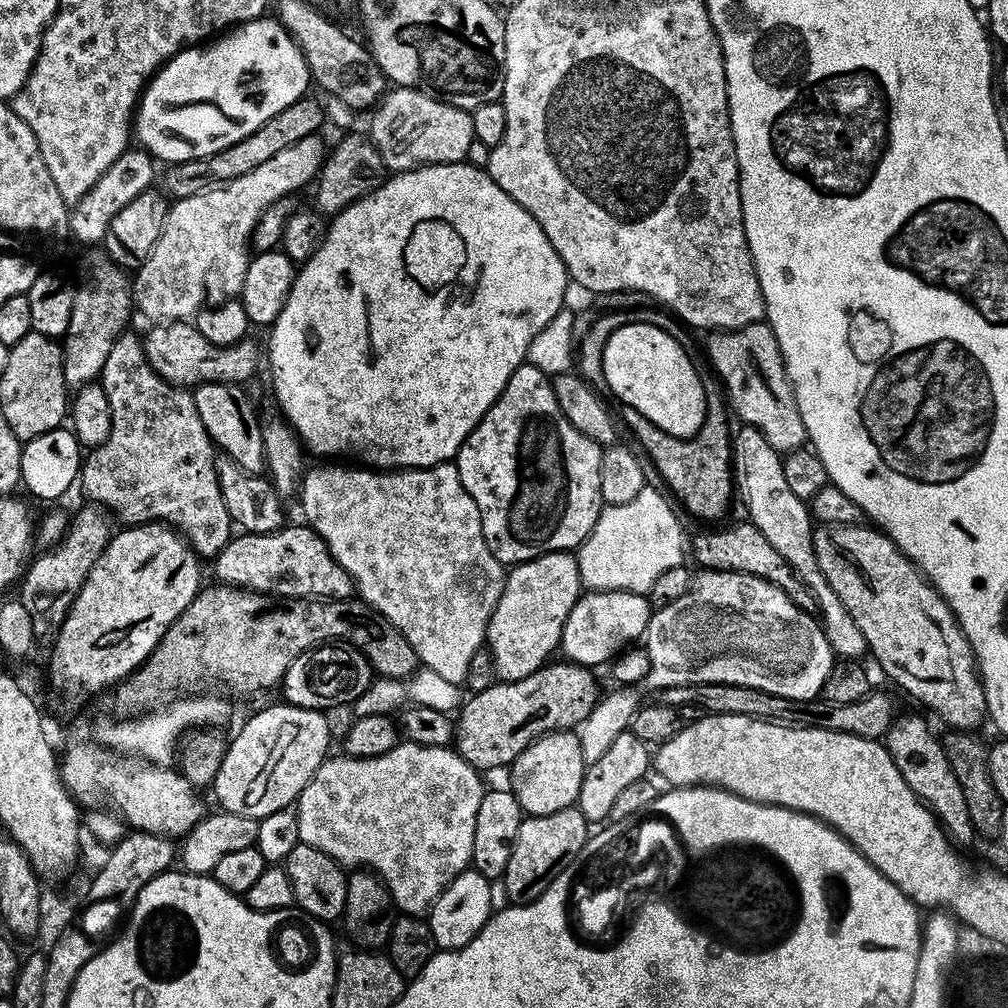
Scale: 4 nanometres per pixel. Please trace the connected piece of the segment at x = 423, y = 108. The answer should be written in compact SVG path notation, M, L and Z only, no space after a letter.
M393 87L375 105L372 114L370 141L377 148L385 169L392 174L411 172L425 164L459 164L467 157L470 142L476 138L469 109L428 96L419 88Z

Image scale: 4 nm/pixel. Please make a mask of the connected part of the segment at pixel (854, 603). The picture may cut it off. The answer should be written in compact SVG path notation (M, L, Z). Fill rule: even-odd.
M820 526L813 531L814 554L826 582L842 598L848 616L858 622L858 630L868 643L870 656L880 663L880 668L905 692L913 696L924 708L929 708L942 723L952 730L976 730L986 720L988 707L984 685L978 675L976 657L955 614L928 577L898 550L889 536L872 526Z

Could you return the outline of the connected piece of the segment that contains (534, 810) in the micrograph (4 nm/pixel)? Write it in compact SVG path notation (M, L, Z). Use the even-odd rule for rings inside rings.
M575 731L550 732L547 736L537 738L510 765L510 791L518 798L521 813L541 816L573 807L578 798L578 790L582 790L585 767L582 746Z

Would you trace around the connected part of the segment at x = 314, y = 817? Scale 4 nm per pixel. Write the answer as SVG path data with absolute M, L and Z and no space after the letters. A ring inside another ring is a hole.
M401 742L394 750L374 758L357 760L356 757L347 754L339 755L325 759L324 764L318 766L314 778L310 778L310 782L302 790L299 801L295 805L298 814L300 843L309 844L322 850L322 854L334 858L336 863L345 870L371 870L375 872L387 886L388 892L392 896L393 905L401 913L410 916L420 916L427 913L442 894L444 887L450 882L454 882L454 878L458 878L458 874L469 871L472 851L474 850L474 822L478 822L478 806L482 806L482 798L486 791L486 785L480 781L481 773L477 769L471 768L451 747L435 748L434 746Z

